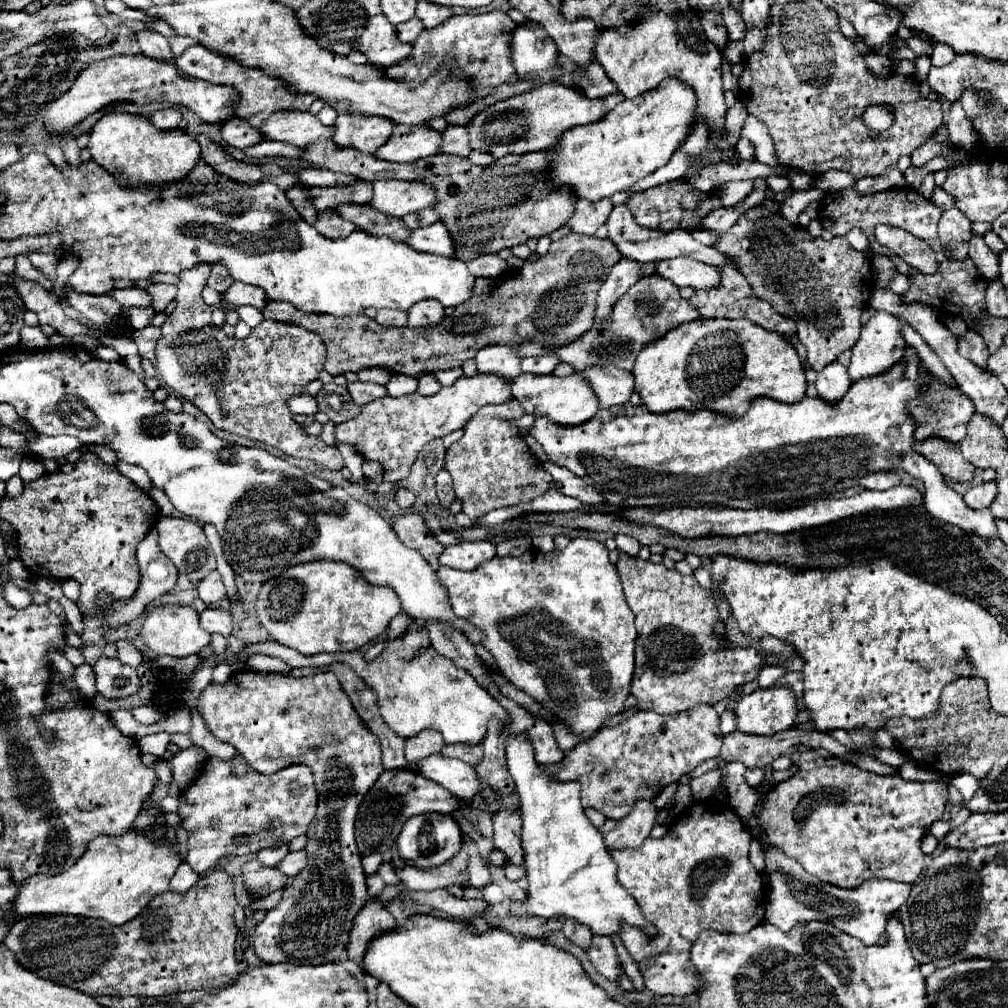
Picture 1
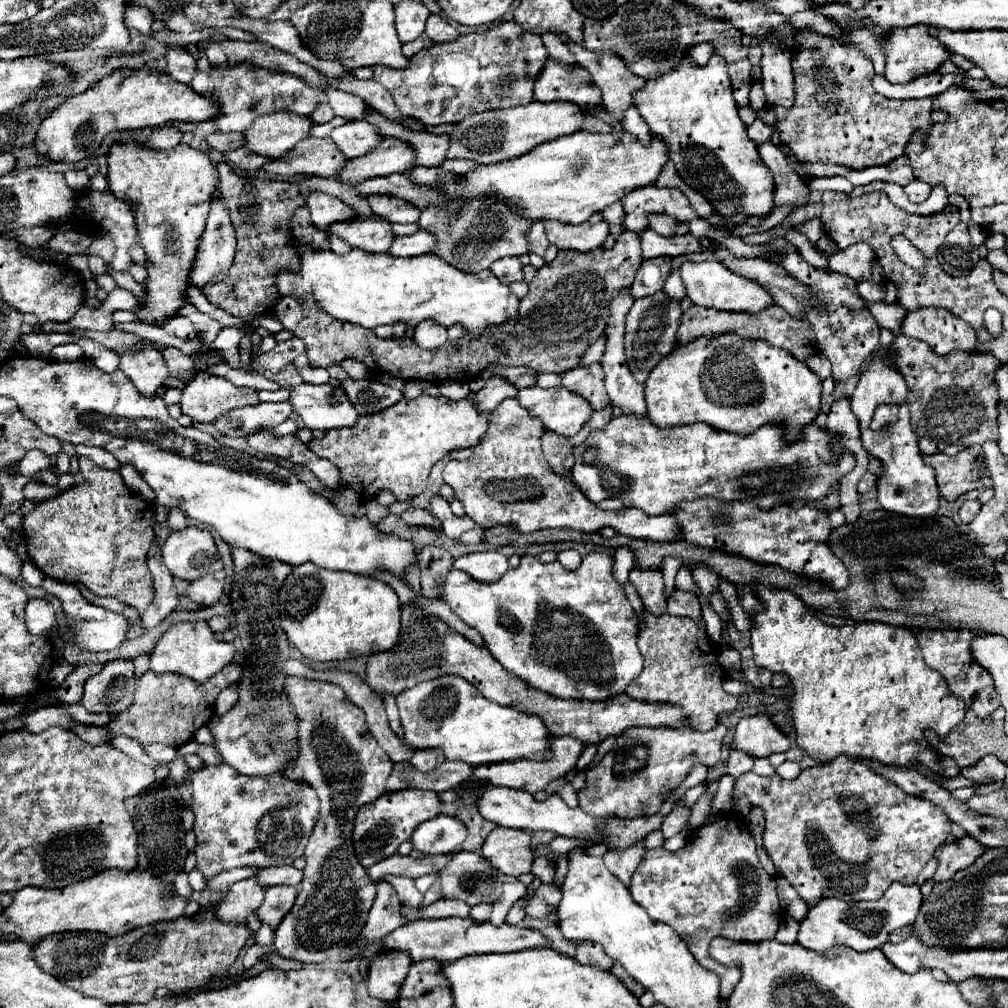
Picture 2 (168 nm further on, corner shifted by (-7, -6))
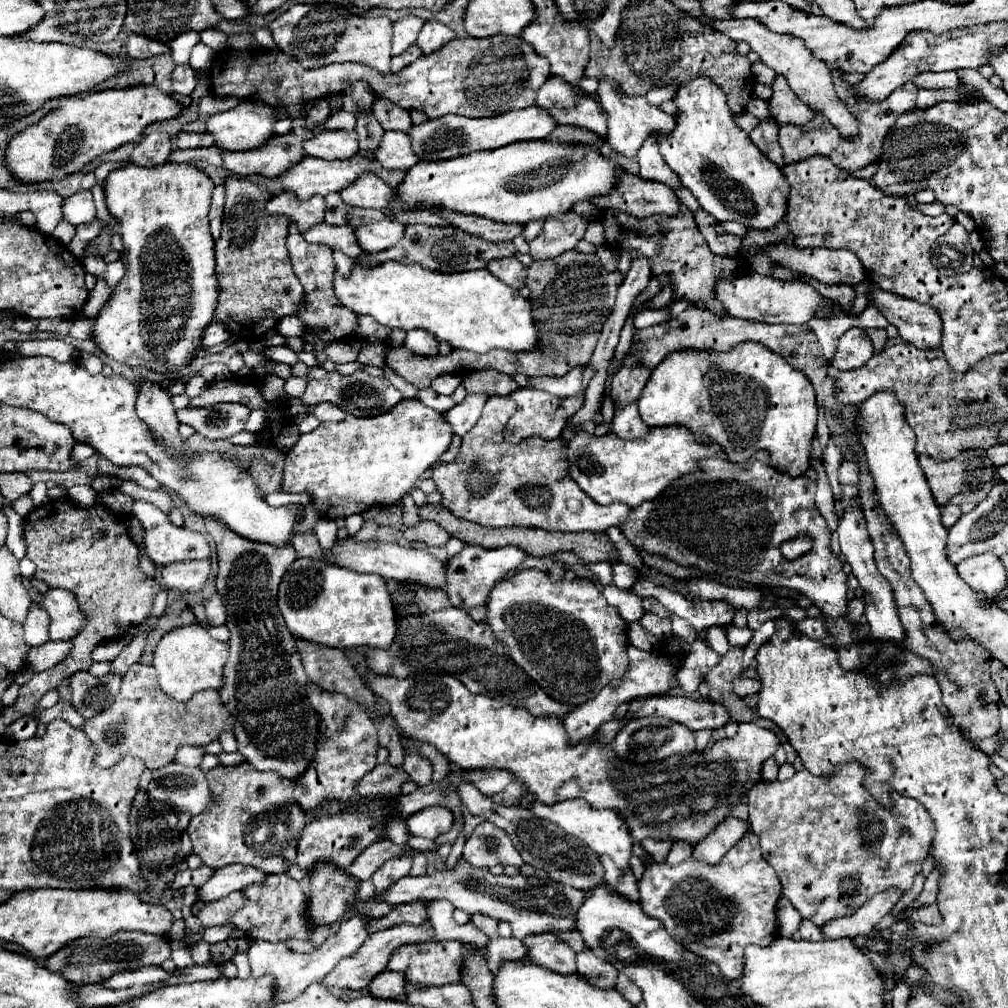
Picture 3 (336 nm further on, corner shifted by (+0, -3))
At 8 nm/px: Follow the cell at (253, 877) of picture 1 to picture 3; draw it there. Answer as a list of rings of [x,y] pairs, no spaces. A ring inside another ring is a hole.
[[[230,893],[228,897],[224,899],[218,899],[218,901],[212,901],[212,903],[206,903],[200,911],[198,911],[198,919],[202,921],[204,927],[216,927],[216,925],[224,925],[232,919],[232,915],[242,909],[244,905],[244,895],[242,893]]]

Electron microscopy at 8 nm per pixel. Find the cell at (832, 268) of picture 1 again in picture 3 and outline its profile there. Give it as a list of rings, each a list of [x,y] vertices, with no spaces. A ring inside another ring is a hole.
[[[850,329],[840,337],[838,351],[832,365],[842,371],[848,371],[848,369],[864,365],[872,355],[874,355],[874,347],[866,331]]]

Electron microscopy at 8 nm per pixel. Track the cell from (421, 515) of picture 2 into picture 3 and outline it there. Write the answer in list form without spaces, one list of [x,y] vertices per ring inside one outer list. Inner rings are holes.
[[[420,521],[416,527],[402,527],[402,533],[408,541],[418,541],[432,547],[444,547],[450,539],[450,535],[434,521]]]

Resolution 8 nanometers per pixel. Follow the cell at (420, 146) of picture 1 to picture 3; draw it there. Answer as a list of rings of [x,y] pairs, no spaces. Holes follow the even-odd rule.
[[[358,155],[346,161],[324,161],[304,157],[278,179],[286,193],[292,193],[304,201],[312,195],[326,197],[328,193],[340,191],[342,187],[352,183],[360,173],[368,171],[368,165],[370,157]]]

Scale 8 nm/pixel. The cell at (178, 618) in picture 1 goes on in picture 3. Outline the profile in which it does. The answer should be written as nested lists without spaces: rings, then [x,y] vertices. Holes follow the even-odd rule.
[[[188,625],[174,629],[162,637],[154,651],[154,667],[158,671],[158,681],[164,693],[174,697],[176,701],[190,701],[190,697],[204,689],[220,689],[224,663],[228,659],[228,645],[216,641],[208,635],[202,625]]]

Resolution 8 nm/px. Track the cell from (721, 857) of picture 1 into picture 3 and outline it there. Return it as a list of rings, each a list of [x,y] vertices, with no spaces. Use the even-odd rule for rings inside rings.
[[[746,833],[716,865],[686,859],[670,867],[652,861],[638,887],[644,913],[662,921],[684,949],[720,965],[722,975],[728,979],[742,975],[746,945],[766,947],[778,937],[776,903],[782,897],[782,885],[774,869],[764,861],[754,833]]]

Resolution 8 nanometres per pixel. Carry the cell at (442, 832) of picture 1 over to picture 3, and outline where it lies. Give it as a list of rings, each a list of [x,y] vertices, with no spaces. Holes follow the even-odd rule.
[[[422,809],[414,815],[408,817],[406,821],[410,833],[414,833],[416,837],[426,837],[426,839],[436,839],[444,833],[448,833],[454,825],[454,815],[450,813],[450,809]]]

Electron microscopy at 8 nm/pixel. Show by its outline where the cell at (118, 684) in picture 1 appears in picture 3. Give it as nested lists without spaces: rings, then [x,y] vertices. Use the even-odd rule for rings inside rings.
[[[80,671],[70,675],[68,685],[72,689],[72,705],[84,717],[90,719],[102,713],[116,697],[120,689],[120,677],[114,673],[106,673],[102,677],[94,677],[88,671]]]

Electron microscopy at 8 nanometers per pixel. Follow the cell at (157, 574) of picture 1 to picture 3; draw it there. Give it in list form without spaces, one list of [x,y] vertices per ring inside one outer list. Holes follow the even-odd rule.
[[[48,589],[38,605],[50,617],[52,641],[68,641],[86,625],[86,617],[78,607],[76,597],[66,589]]]

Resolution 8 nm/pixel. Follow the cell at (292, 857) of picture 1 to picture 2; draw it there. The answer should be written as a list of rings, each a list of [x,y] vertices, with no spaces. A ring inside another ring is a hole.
[[[273,866],[273,868],[261,868],[261,872],[255,876],[255,880],[261,886],[297,886],[301,882],[303,872],[295,866]]]

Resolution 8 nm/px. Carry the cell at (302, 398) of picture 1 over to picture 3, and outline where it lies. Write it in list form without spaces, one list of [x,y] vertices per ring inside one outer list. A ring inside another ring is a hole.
[[[210,405],[184,407],[178,411],[178,421],[192,425],[206,439],[224,439],[244,429],[250,409],[246,405]]]

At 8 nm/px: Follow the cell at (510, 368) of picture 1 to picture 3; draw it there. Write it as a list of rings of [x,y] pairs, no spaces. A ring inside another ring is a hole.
[[[466,395],[462,403],[458,403],[454,409],[444,413],[444,417],[448,419],[448,423],[454,429],[454,435],[462,437],[476,425],[476,421],[482,415],[486,399],[488,399],[486,395]]]

